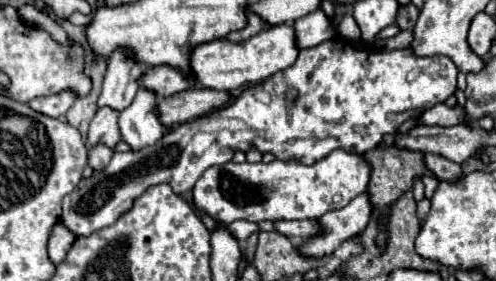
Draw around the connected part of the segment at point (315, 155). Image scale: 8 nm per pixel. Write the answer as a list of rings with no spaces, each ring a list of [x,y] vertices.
[[[331,38],[331,40],[325,40],[325,42],[321,42],[321,44],[315,46],[315,48],[299,50],[299,56],[297,56],[297,60],[295,60],[293,66],[289,66],[289,68],[277,72],[275,76],[267,78],[265,84],[261,84],[261,86],[251,86],[251,88],[247,88],[241,96],[237,96],[235,100],[231,100],[225,108],[215,110],[211,116],[207,114],[207,116],[201,116],[201,118],[197,118],[197,120],[191,120],[191,122],[185,122],[185,124],[181,124],[181,126],[175,126],[175,128],[173,128],[171,132],[167,132],[155,146],[149,146],[149,148],[139,150],[139,152],[133,152],[133,150],[131,150],[131,152],[115,152],[113,158],[111,158],[111,162],[109,162],[109,166],[107,166],[105,170],[93,172],[91,178],[81,180],[81,184],[77,186],[77,190],[73,190],[69,196],[63,198],[61,224],[67,226],[75,236],[89,236],[89,234],[93,234],[93,232],[97,232],[97,230],[101,230],[101,228],[105,228],[105,226],[111,226],[125,210],[129,210],[129,206],[133,204],[133,198],[141,196],[149,186],[165,182],[165,184],[169,184],[169,186],[173,188],[175,194],[185,194],[187,190],[191,190],[191,188],[195,186],[195,182],[201,178],[201,174],[203,174],[209,166],[229,162],[237,150],[247,152],[249,148],[259,148],[259,152],[271,152],[271,154],[275,154],[275,158],[279,158],[279,160],[285,160],[285,162],[287,162],[287,160],[297,160],[297,162],[309,164],[309,166],[315,164],[315,162],[319,162],[321,158],[329,156],[329,154],[331,154],[333,150],[337,150],[337,148],[341,148],[341,150],[345,150],[345,152],[365,154],[367,150],[375,148],[375,146],[381,142],[381,138],[383,138],[385,134],[395,134],[395,132],[399,130],[399,126],[401,126],[401,112],[407,112],[407,110],[421,112],[421,110],[427,110],[429,106],[435,106],[435,104],[439,104],[439,102],[445,102],[445,100],[455,92],[455,88],[457,88],[457,72],[459,72],[457,66],[453,66],[453,62],[449,62],[449,58],[413,58],[413,54],[409,54],[409,50],[405,50],[405,48],[403,48],[403,50],[391,50],[391,52],[369,52],[369,50],[365,50],[365,48],[353,48],[353,42],[349,42],[349,40],[345,40],[345,38]]]

